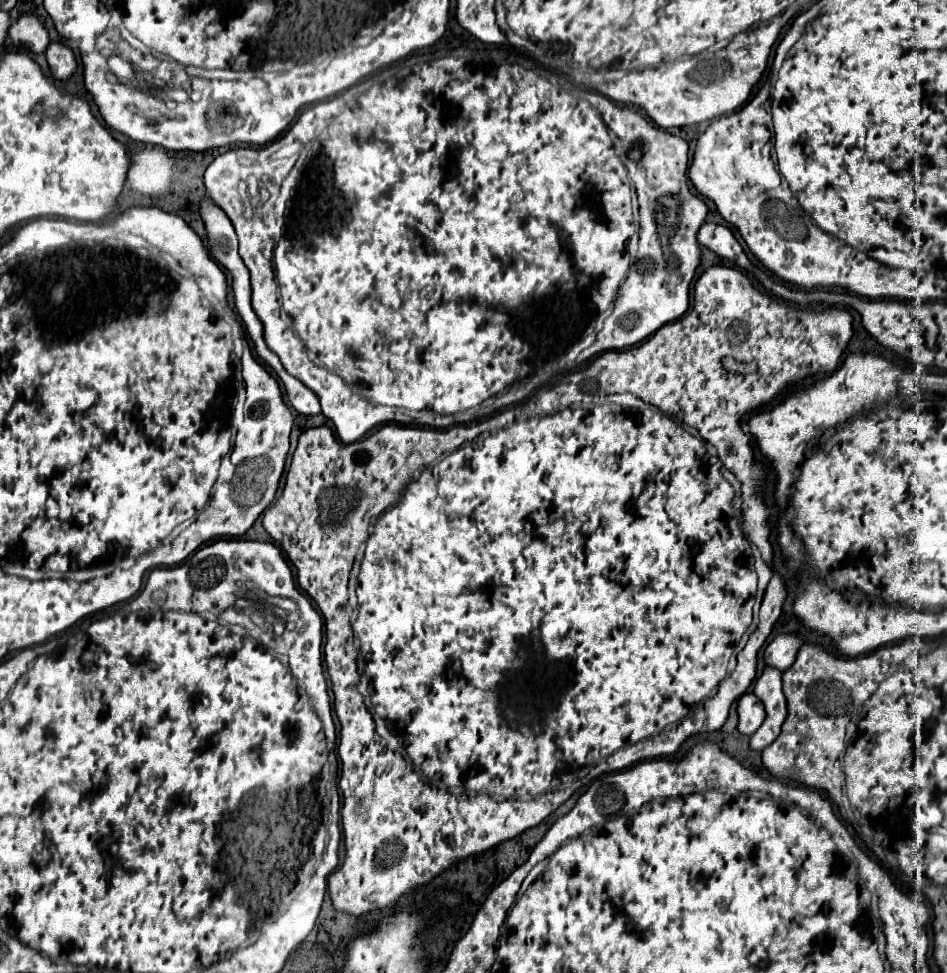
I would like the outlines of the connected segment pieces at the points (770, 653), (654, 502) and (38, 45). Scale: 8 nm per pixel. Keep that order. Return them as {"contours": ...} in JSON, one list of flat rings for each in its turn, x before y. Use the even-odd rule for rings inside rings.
{"contours":[[[780,634,776,636,764,650,764,660,768,666,774,666,778,670,786,670,796,660,796,654,802,646,802,638,796,634]],[[712,266,712,268,708,268,708,270,696,280,696,284,694,284,694,304,692,304,692,310,686,312,680,320,662,326,654,336,650,336,650,338,648,338,646,342,642,342,640,346,634,346,634,348,630,348,630,350,622,350,622,352,620,352,620,350,608,350,608,352,600,354,598,358,590,360,590,362,588,362,586,366,582,366,580,370,566,372,566,374,562,376,562,378,564,378,564,384,562,384,562,378,560,378,560,382,554,384,554,386,550,386,548,390,538,390,538,394,534,396,535,399,532,398,532,400,525,404,525,411,530,417,528,420,516,420,516,408,514,408,514,410,506,410,506,412,494,414,494,416,485,418,477,423,471,423,469,425,457,424,452,426,452,428,445,429,448,430,448,432,452,432,452,436,464,436,464,440,460,440,460,448,456,448,456,452,448,452,448,460,440,460,440,464,436,464,436,468,424,468,424,472,420,472,418,478,416,478,416,474,418,474,418,468,420,468,420,452,424,452,424,432,416,432,416,426,400,426,400,424,396,423,386,423,386,426,380,426,380,428,374,430,368,438,358,440,358,442,354,442,354,444,344,444,344,442,336,440,336,436,332,434,332,430,330,430,328,426,318,426,318,428,310,428,310,430,302,432,302,436,298,438,296,452,294,452,294,456,292,456,290,470,288,470,288,474,286,474,286,486,284,486,284,492,282,492,282,496,276,500,276,504,272,504,270,508,266,508,266,510,262,512,262,526,264,526,266,532,268,532,268,534,270,534,270,536,272,536,272,538,274,538,274,540,286,550,288,558,292,560,292,564,294,564,296,570,298,570,298,576,300,576,298,584,300,584,300,588,302,588,302,590,304,590,304,592,306,592,306,594,318,604,318,608,320,608,320,612,322,612,322,616,324,616,324,622,326,622,326,646,324,646,324,654,326,654,326,656,324,656,324,660,326,660,326,666,328,666,328,676,330,676,330,680,332,680,334,712,336,712,338,722,340,722,340,744,338,744,338,756,340,756,340,762,342,762,340,790,342,790,342,796,344,796,344,804,342,804,340,816,342,816,342,836,344,836,344,846,346,846,346,858,344,858,344,864,342,864,338,870,334,870,334,872,330,874,330,878,328,878,328,894,330,894,332,906,334,906,338,912,344,912,344,914,350,914,350,916,358,918,358,916,368,914,368,912,374,912,374,910,386,910,386,908,392,908,392,906,396,906,396,902,398,902,402,896,412,894,412,892,420,890,422,886,430,884,436,876,440,876,442,872,446,872,452,864,456,864,456,862,460,862,460,860,464,860,464,858,468,858,468,856,474,856,474,854,486,852,486,850,490,850,492,846,496,846,496,844,500,844,500,842,504,842,504,840,512,840,512,838,516,838,518,834,522,834,524,830,538,826,548,814,552,814,560,804,564,804,564,802,566,802,566,800,568,800,578,788,590,784,590,782,592,782,594,778,598,778,600,774,616,772,616,770,624,770,624,768,630,768,630,766,634,766,636,762,642,762,642,760,650,760,650,758,658,758,658,756,672,756,674,752,678,752,678,748,684,744,686,738,696,736,696,734,702,734,702,732,716,732,716,730,720,730,720,728,724,726,724,722,728,720,728,712,730,712,732,702,734,702,736,698,740,698,740,696,746,692,748,684,750,684,750,682,754,680,754,676,756,676,758,652,760,652,760,648,764,646,766,638,770,636,774,622,780,618,782,604,784,604,786,594,788,594,788,592,786,592,784,578,779,574,774,574,769,581,768,588,766,588,764,600,762,600,762,608,760,608,759,611,758,628,750,634,748,644,746,644,744,650,738,654,738,666,736,666,736,670,728,676,728,674,726,674,726,668,728,668,728,660,730,660,730,656,734,654,734,646,740,642,740,638,744,636,744,632,746,632,748,626,752,624,752,606,754,606,754,596,756,596,756,588,758,588,758,574,756,574,756,570,754,570,754,568,746,568,746,565,748,567,747,562,750,560,750,556,752,556,752,548,750,548,750,542,748,542,744,536,742,524,744,524,746,536,748,536,748,538,760,548,762,558,767,564,770,565,772,563,774,556,774,550,772,550,772,544,770,544,770,524,768,524,770,510,768,510,768,506,766,506,766,502,764,502,764,494,762,494,762,486,764,486,764,480,766,480,766,466,764,466,764,464,758,464,758,462,754,460,754,452,752,452,750,436,746,436,746,432,742,430,742,418,744,418,748,412,752,412,752,410,756,410,756,408,760,408,760,406,772,402,772,400,774,400,776,396,780,396,786,388,796,386,800,380,804,380,804,378,808,378,808,376,814,376,814,374,830,374,830,372,834,372,834,370,838,368,838,364,840,364,840,358,842,358,842,354,844,354,844,350,846,350,850,338,852,338,852,316,850,316,844,308,822,308,822,310,812,312,812,310,802,310,802,308,790,306,790,304,786,304,786,302,780,304,780,302,778,302,776,298,772,298,770,294,764,294,764,292,756,290,756,288,750,284,750,280,748,280,740,270,736,270,736,268,728,268,728,266],[614,392,623,392,622,395,630,395,629,397,632,400,631,403,633,403,631,407,634,407,633,397,638,396,640,400,644,400,645,403,648,402,646,404,656,406,656,408,662,410,662,412,652,412,652,406,646,406,646,408,624,408,624,406,612,404,612,402,609,402,608,400,607,396,609,395,606,394,614,394],[576,402,586,402,586,404,588,404,588,402,606,402,606,404,596,404,596,408,588,408,588,410,586,410,586,408,568,408,568,406,572,406,572,404,576,404],[670,416,680,416,680,422,684,422,684,424,696,428,698,434,700,434,706,442,710,442,710,444,716,446,716,450,718,450,718,458,720,458,720,460,708,454,705,443,701,438,695,437,685,431,684,428,682,428,680,424,676,424],[722,464,724,464,728,470,732,470,732,472,736,474,736,478,742,482,742,498,744,498,744,502,742,502,744,522,742,523,736,518,736,516,733,516,734,508,732,508,732,500,734,500,736,492,734,492,732,484,722,476,722,472,720,472],[376,518,378,518,378,522,376,522,376,526,374,526,374,532,368,536,368,528,372,526,372,522,374,522],[364,542,366,542,366,552,364,552,364,558,362,558,362,564,360,564,358,586,356,586,355,590,357,596,357,602,355,602,355,605,357,605,358,608,358,618,356,618,356,622,351,623,350,626,353,607,350,608,352,602,348,602,348,578,350,578,350,570,352,570,352,560,356,558,356,552,358,552,360,544,364,544],[356,658,358,658,357,664,359,662,361,664,363,663,364,667,358,668,358,666,356,666],[362,673,365,677,368,676,368,692,370,692,370,702,372,702,372,706,374,706,374,712,386,722,386,726,390,728,390,732,392,732,394,736,400,738,400,742,404,744,406,754,410,756,410,762,406,762,404,756,402,756,400,752,392,752,392,750,388,750,384,738,376,734,374,718,372,718,372,714,370,714,370,712,366,710,366,706,364,706,364,696,352,688,352,684,358,680,358,676,361,676],[448,788,466,788,466,790,470,790,470,792,458,792,458,794,452,794]],[[22,16,16,22,12,22,10,38,14,46,24,46,34,54,44,54,50,44,48,32,36,16]]]}

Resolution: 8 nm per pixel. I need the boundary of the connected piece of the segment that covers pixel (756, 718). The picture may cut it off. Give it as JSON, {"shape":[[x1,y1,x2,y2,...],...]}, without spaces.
{"shape":[[746,692,738,700,738,716,740,716,738,730,742,734,754,734,760,728,760,724,764,722,766,712,764,712,762,702,752,692]]}

